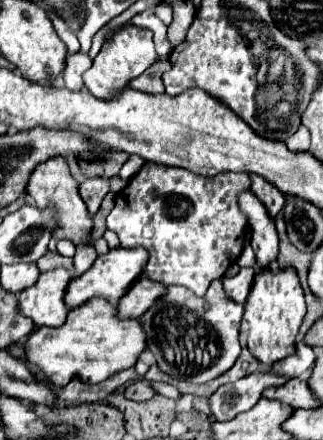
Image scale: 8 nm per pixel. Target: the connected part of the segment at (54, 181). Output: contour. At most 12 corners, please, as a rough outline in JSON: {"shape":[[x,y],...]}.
{"shape":[[62,156],[38,164],[26,192],[52,202],[56,240],[90,238],[92,218]]}

